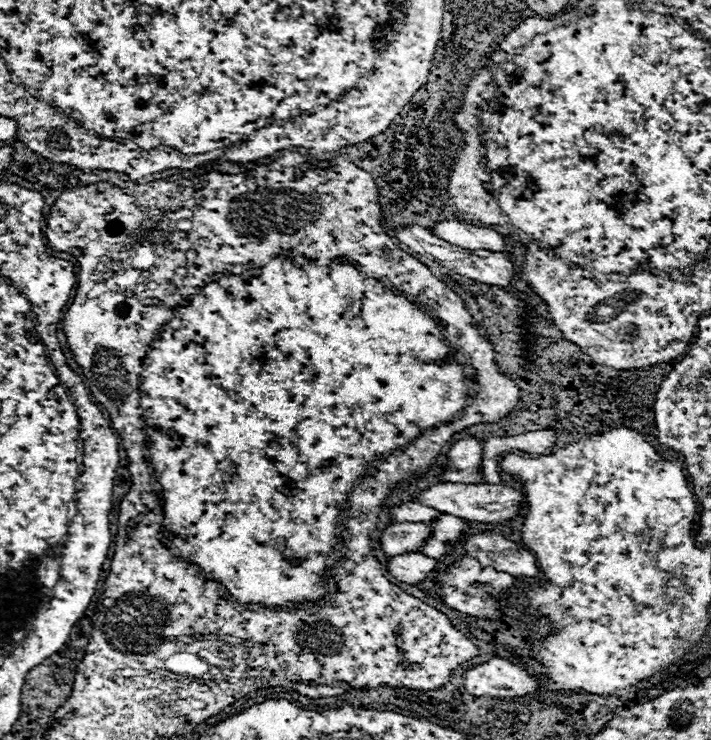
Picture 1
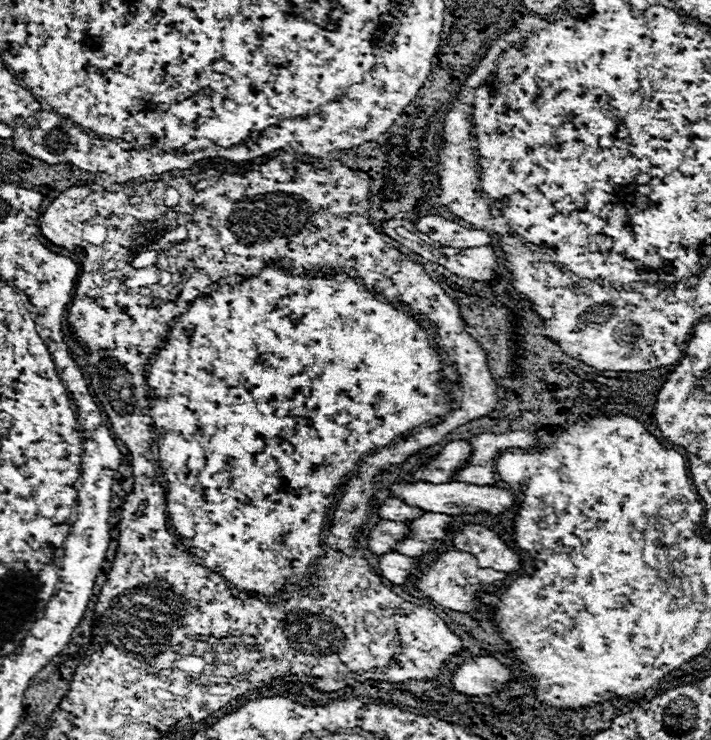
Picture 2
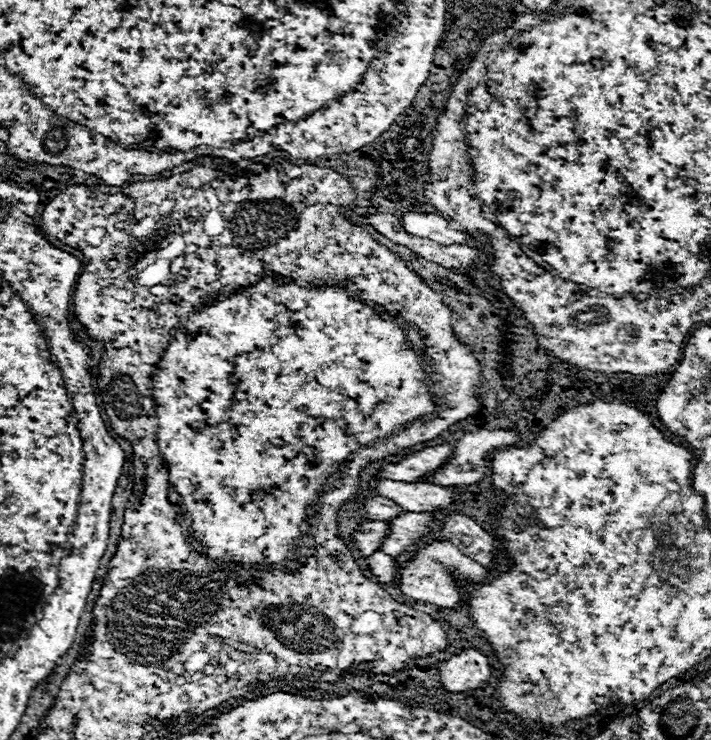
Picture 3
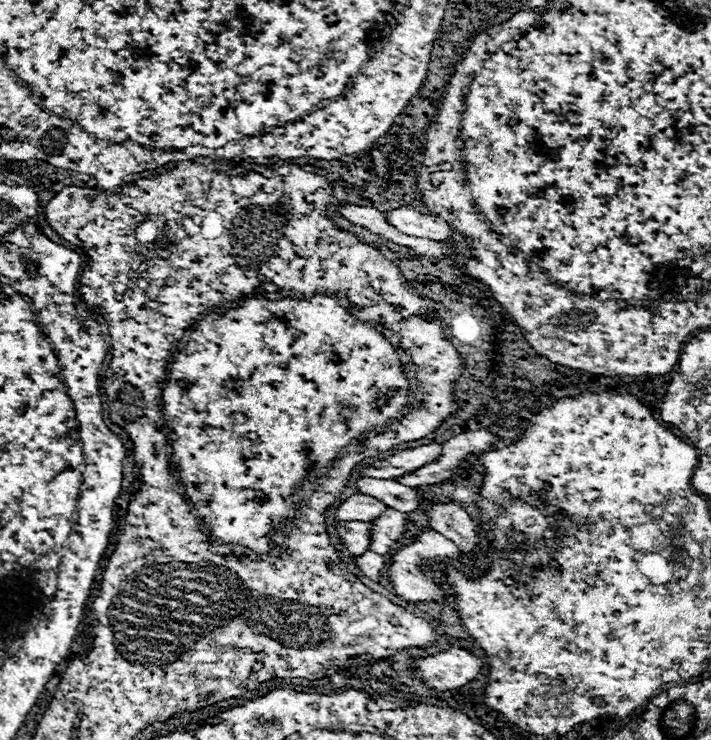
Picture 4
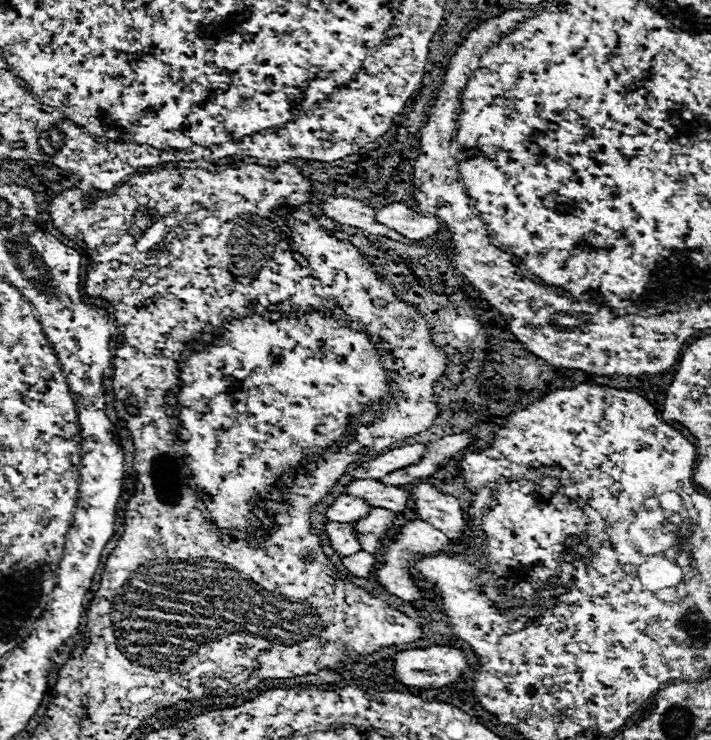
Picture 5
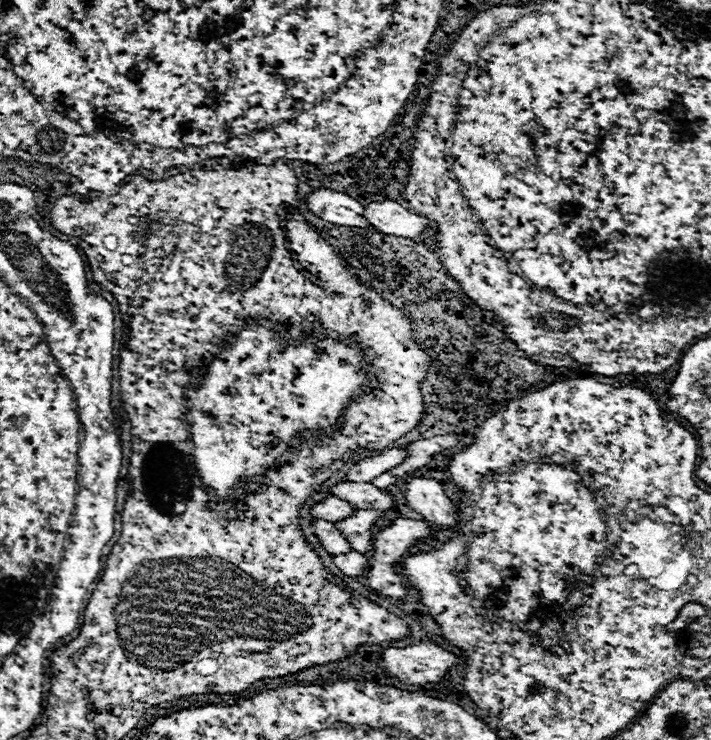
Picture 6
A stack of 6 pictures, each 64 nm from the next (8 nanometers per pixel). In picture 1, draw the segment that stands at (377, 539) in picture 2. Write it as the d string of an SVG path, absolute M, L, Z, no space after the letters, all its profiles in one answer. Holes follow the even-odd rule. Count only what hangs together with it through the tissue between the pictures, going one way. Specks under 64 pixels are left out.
M400 522L388 524L380 534L380 548L388 556L408 554L422 546L422 540L430 536L430 524L426 522Z

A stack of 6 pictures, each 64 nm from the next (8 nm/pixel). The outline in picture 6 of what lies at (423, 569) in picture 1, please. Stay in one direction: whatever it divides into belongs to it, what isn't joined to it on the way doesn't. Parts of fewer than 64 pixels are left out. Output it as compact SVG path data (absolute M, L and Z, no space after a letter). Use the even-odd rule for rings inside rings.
M350 550L348 554L332 556L332 562L346 576L362 576L366 572L366 568L368 568L368 558L364 554L360 554L360 552L354 552L354 550Z

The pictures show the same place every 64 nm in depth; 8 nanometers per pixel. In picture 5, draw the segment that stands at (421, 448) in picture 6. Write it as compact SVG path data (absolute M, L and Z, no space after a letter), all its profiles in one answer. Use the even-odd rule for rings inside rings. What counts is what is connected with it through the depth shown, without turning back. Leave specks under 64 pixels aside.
M452 434L452 436L438 438L434 442L428 442L426 454L422 456L420 462L410 464L406 468L400 468L396 472L390 472L388 476L382 478L382 484L386 484L386 486L406 486L406 484L412 484L414 480L430 478L430 476L434 476L434 472L440 466L444 466L444 462L452 460L452 456L456 452L468 448L470 444L472 444L470 434Z

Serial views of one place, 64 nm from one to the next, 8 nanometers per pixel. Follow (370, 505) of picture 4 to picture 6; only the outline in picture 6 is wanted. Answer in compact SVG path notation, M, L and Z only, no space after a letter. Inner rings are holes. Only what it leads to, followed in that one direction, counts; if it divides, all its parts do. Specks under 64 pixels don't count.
M328 496L326 500L320 500L320 502L314 502L310 506L310 514L314 518L320 518L320 520L328 520L328 522L336 522L336 520L342 520L350 514L354 514L354 508L350 508L344 500L338 500L334 496Z

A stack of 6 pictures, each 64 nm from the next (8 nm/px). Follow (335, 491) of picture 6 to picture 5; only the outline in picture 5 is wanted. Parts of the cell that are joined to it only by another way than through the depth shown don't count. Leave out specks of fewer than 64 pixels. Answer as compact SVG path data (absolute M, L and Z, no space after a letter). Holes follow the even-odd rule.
M352 480L344 488L344 494L362 498L374 508L386 508L392 512L400 512L402 508L406 508L410 500L408 492L398 486L384 486L380 482L368 482L368 480Z

